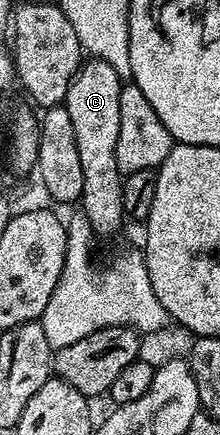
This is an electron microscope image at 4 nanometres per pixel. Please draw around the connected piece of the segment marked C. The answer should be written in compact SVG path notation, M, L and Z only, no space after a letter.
M88 58L81 63L80 68L76 71L76 76L72 79L72 85L70 90L66 94L64 99L63 108L70 114L70 122L74 125L74 138L78 142L78 159L82 161L82 194L80 195L79 203L84 204L82 208L82 214L92 224L93 233L99 234L100 232L104 236L108 236L111 232L116 232L120 228L120 223L125 223L126 217L124 215L124 176L118 170L116 165L116 147L118 146L118 98L120 97L120 89L122 87L122 77L116 73L114 66L110 66L110 62L102 62L95 58Z

